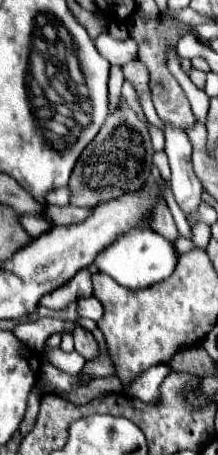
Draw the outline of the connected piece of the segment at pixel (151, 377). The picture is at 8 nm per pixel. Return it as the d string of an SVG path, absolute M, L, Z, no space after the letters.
M158 365L148 369L140 375L140 379L134 379L128 387L124 387L128 393L132 393L136 399L142 399L146 403L156 403L160 399L160 383L170 375L170 367Z

